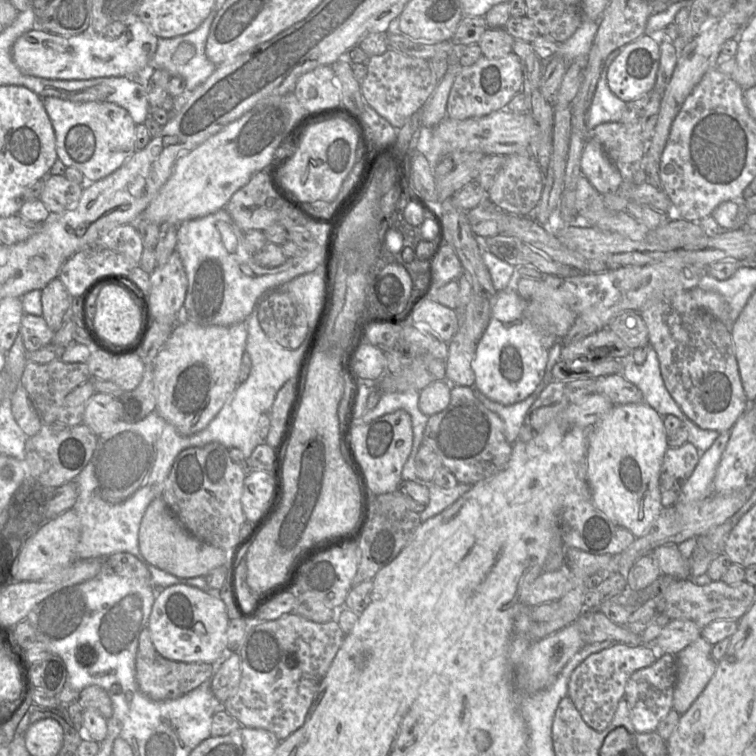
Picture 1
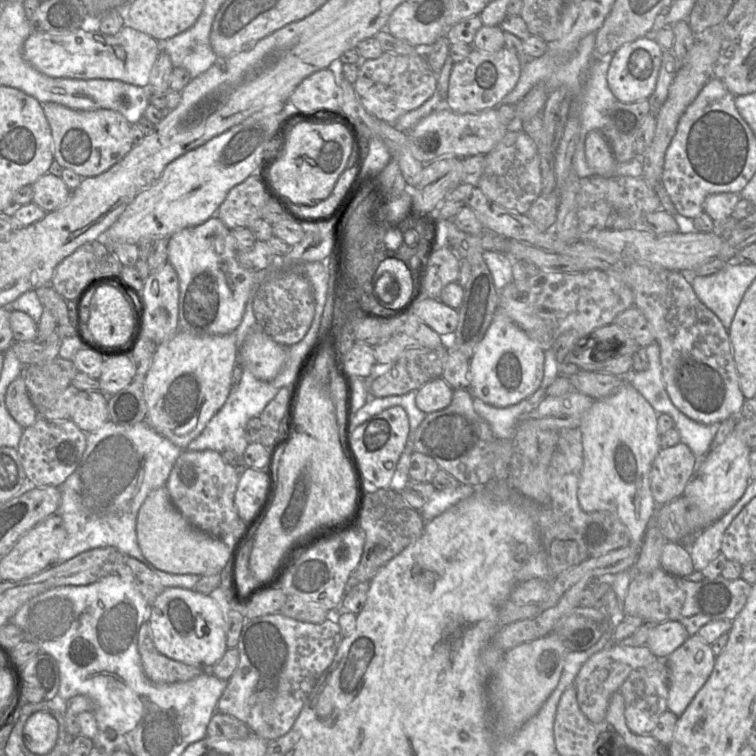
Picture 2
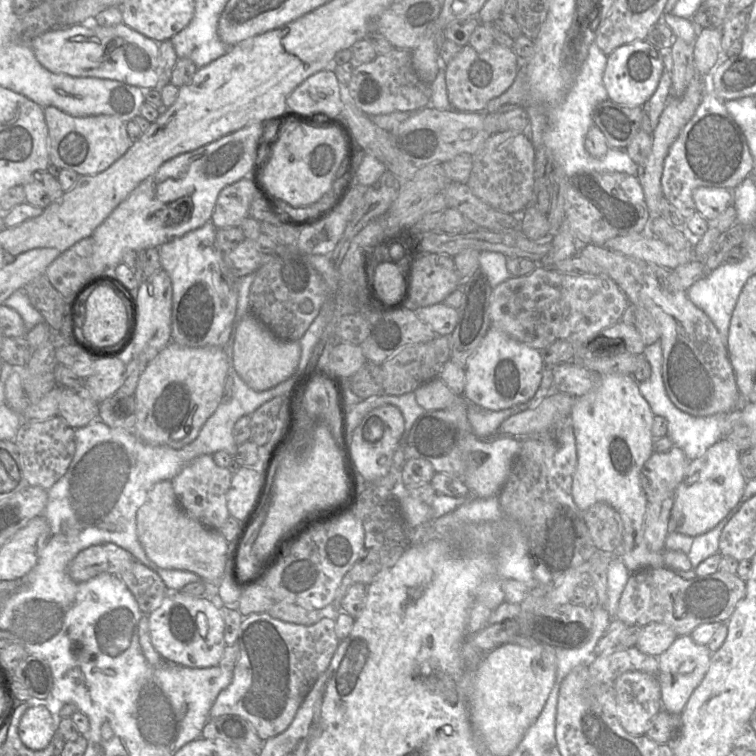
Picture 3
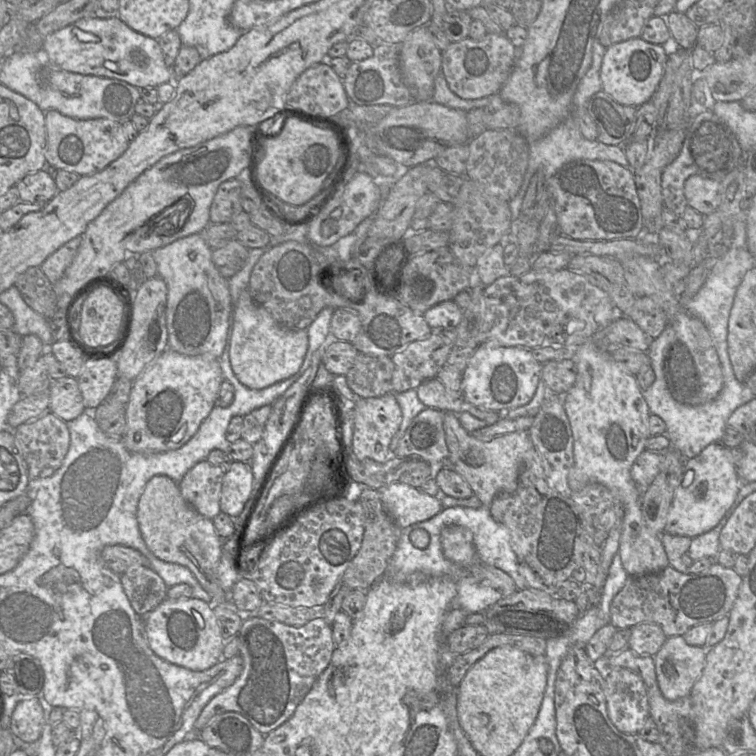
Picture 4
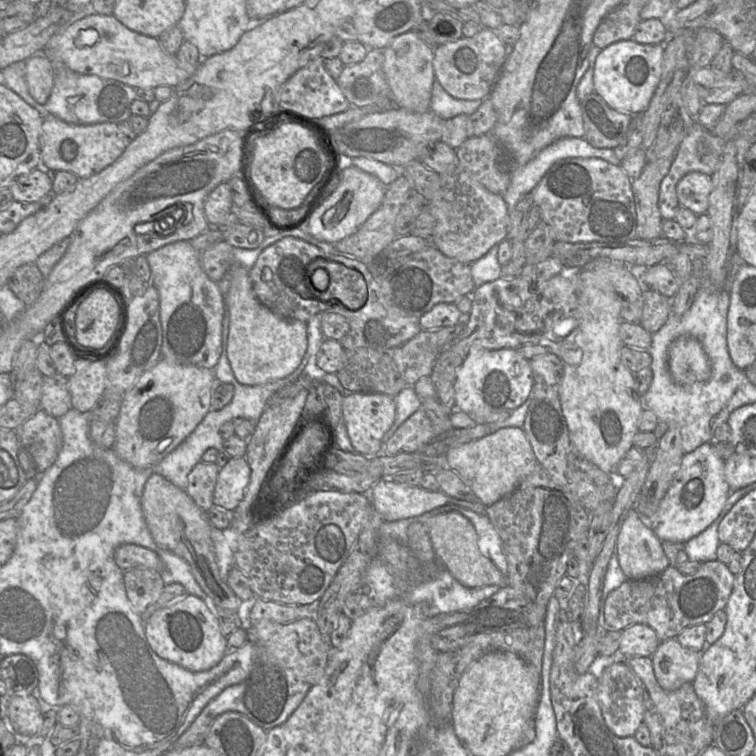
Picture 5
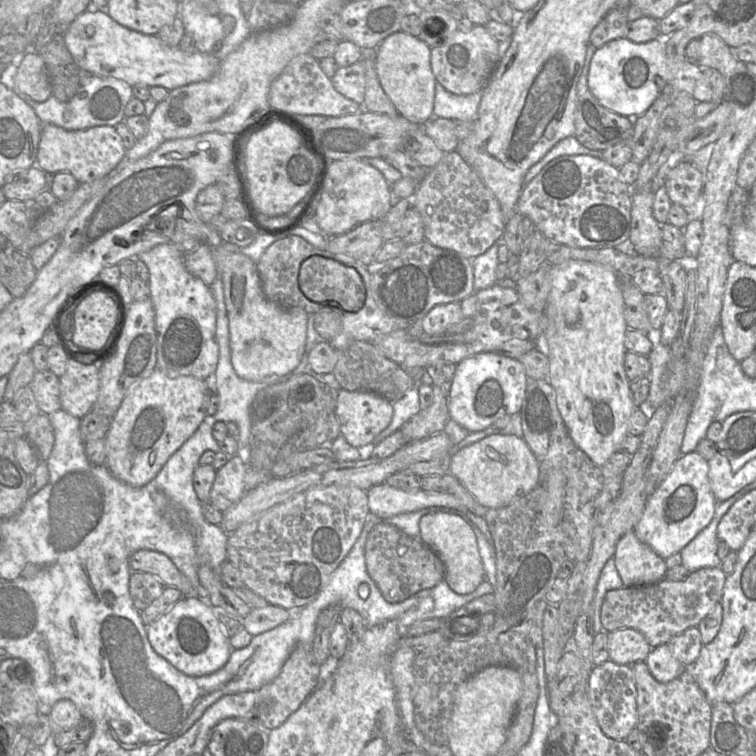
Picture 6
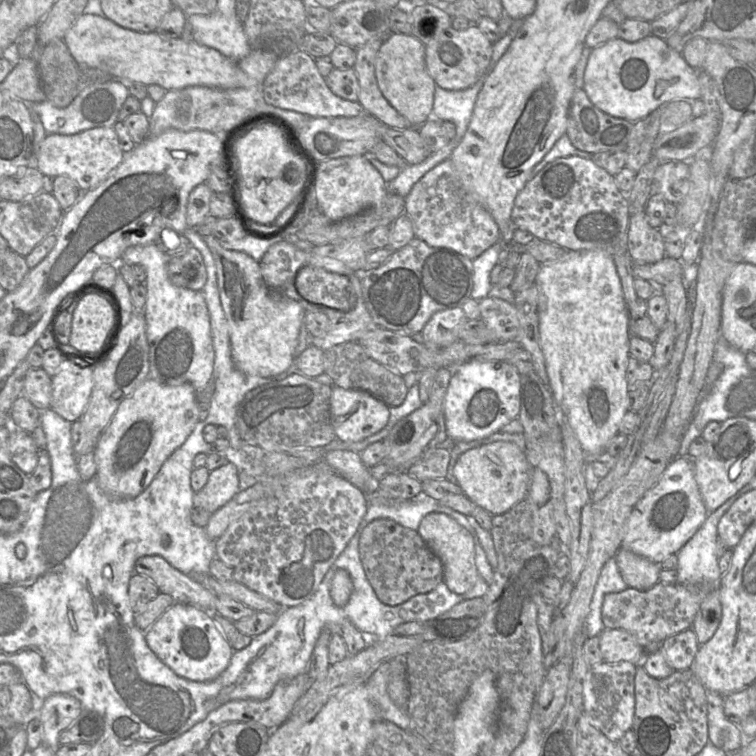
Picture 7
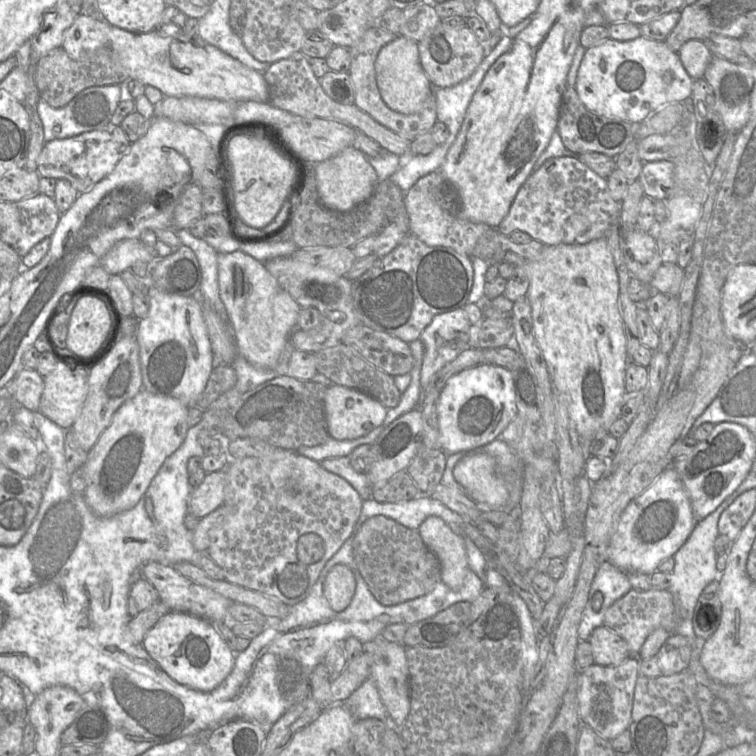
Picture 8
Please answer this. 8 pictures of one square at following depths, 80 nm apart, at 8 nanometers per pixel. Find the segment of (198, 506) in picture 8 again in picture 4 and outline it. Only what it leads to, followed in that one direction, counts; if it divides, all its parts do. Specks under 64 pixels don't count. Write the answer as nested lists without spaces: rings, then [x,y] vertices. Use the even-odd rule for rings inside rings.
[[[234,461],[225,472],[220,495],[220,509],[230,517],[239,516],[253,489],[250,462]]]

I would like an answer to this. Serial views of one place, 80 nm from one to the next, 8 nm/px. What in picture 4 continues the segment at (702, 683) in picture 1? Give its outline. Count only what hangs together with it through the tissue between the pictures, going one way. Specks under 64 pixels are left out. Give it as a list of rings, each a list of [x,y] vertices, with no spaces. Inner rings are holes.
[[[682,636],[667,638],[654,656],[658,686],[667,700],[690,695],[704,670],[706,649],[688,645]]]

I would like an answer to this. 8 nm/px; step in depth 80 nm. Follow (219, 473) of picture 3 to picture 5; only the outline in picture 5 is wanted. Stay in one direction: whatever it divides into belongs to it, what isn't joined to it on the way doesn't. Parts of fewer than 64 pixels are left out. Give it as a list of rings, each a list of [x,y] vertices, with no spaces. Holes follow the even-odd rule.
[[[199,462],[188,475],[185,491],[204,512],[214,506],[213,495],[220,469],[216,463]]]

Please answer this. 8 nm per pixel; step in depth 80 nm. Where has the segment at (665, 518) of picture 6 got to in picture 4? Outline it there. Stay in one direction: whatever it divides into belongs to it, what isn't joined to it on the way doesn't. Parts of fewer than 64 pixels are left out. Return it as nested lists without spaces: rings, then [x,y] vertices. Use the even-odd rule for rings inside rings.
[[[720,442],[709,444],[697,456],[685,460],[683,472],[674,491],[664,532],[672,535],[695,538],[712,530],[719,524],[720,520],[734,503],[742,483],[748,482],[742,482],[740,480],[737,469],[732,463],[729,448],[723,446]]]

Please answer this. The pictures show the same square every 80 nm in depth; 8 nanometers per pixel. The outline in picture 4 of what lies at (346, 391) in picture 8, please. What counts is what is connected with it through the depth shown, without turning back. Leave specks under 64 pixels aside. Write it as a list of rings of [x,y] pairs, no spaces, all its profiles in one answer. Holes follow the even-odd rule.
[[[389,393],[380,397],[360,398],[354,404],[354,429],[352,452],[358,460],[366,458],[383,463],[390,459],[390,443],[402,422],[402,413],[395,399]]]

